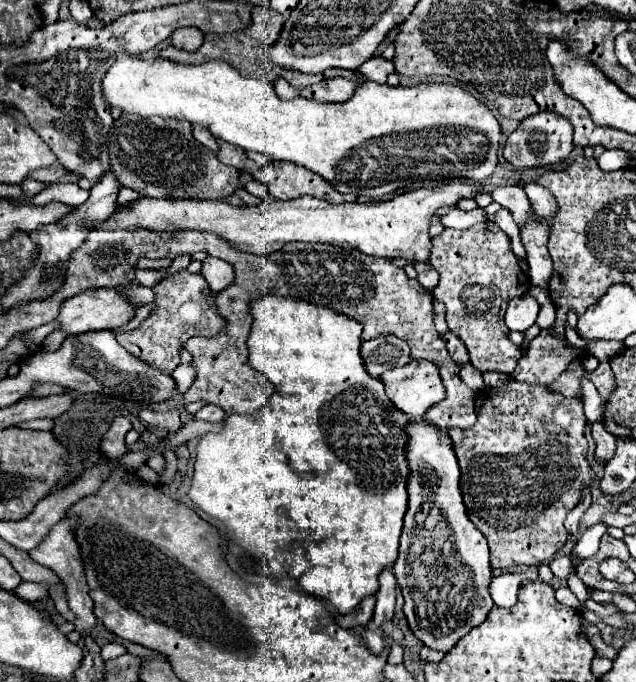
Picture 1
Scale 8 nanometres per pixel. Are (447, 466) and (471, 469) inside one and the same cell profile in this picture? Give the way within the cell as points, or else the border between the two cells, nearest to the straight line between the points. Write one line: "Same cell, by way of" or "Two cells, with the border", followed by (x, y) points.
Two cells, with the border (446, 431), (452, 439), (453, 449), (458, 459), (461, 472), (460, 490), (462, 491), (468, 516), (474, 523), (474, 526), (486, 537), (489, 547)

